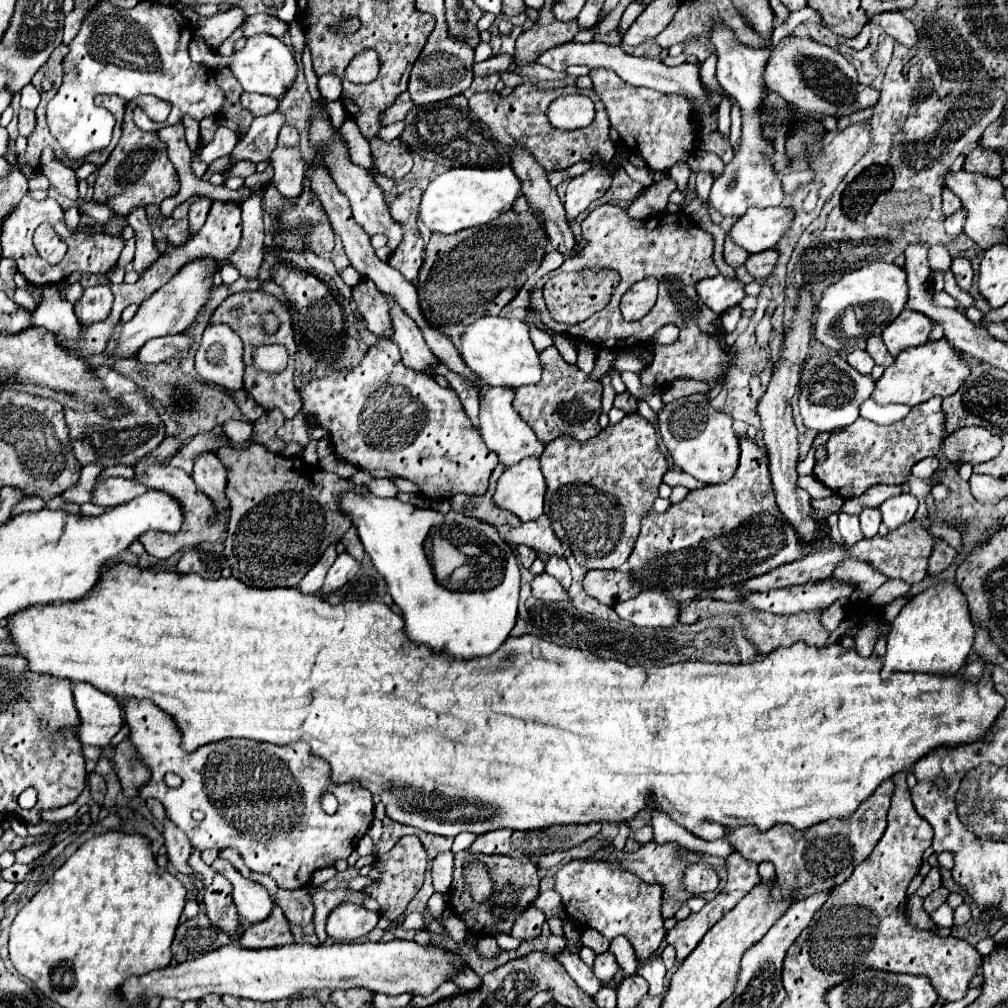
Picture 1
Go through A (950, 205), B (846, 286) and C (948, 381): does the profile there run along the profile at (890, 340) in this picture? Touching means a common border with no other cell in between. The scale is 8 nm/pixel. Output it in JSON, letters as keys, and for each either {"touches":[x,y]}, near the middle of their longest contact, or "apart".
{"A":"apart","B":{"touches":[894,318]},"C":{"touches":[911,347]}}

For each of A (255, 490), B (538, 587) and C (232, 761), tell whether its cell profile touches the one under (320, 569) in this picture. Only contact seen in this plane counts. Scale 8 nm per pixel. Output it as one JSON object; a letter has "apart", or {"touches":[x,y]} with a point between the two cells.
{"A":{"touches":[314,564]},"B":"apart","C":"apart"}

